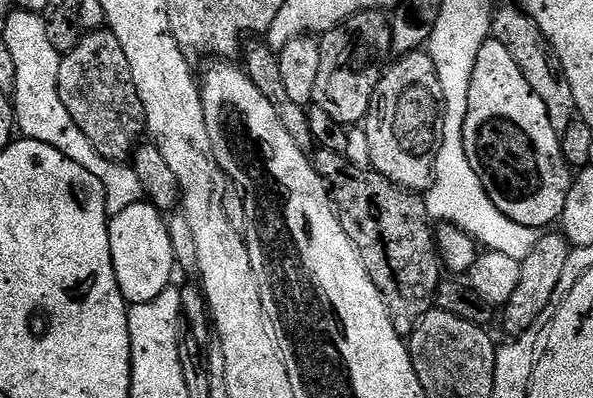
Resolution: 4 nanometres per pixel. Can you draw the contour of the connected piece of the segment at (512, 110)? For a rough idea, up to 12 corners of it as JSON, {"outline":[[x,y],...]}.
{"outline":[[503,43],[468,87],[464,151],[492,203],[542,231],[572,170]]}

